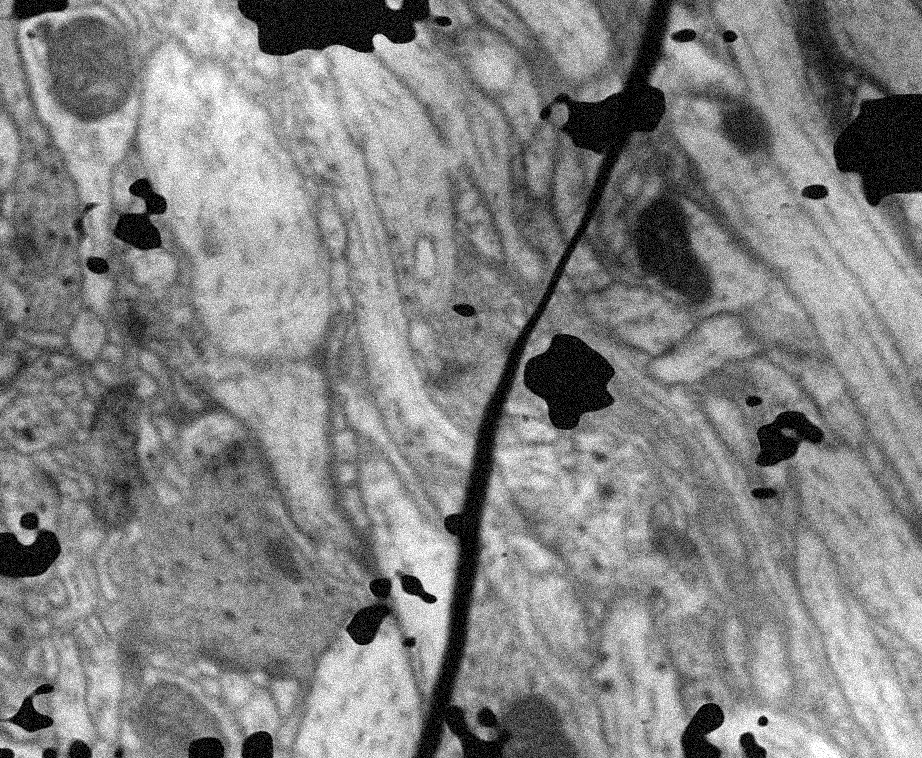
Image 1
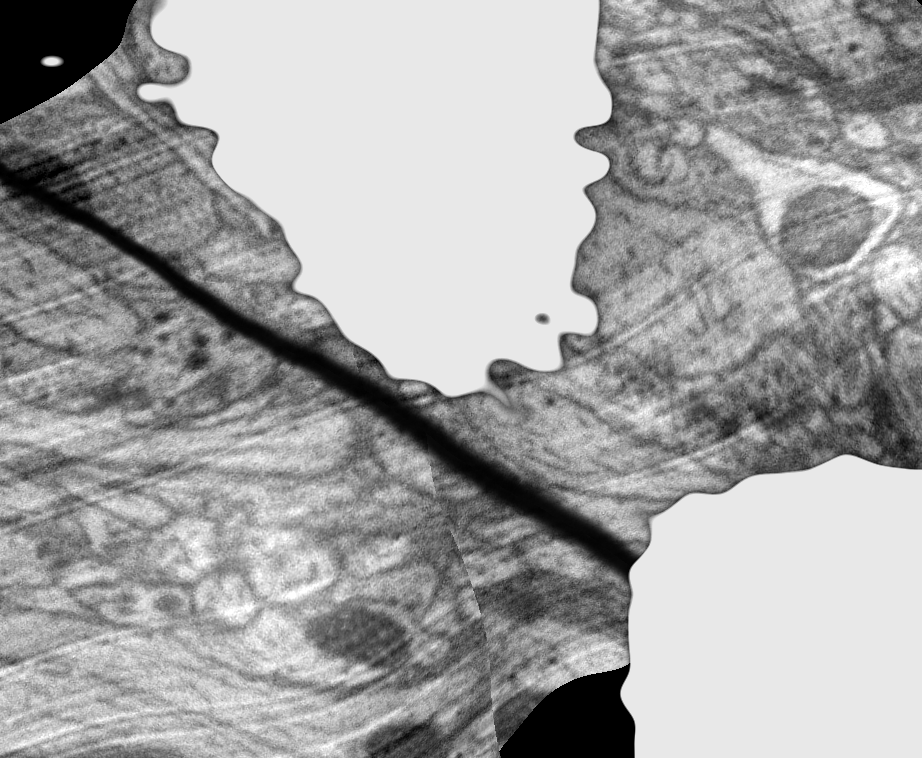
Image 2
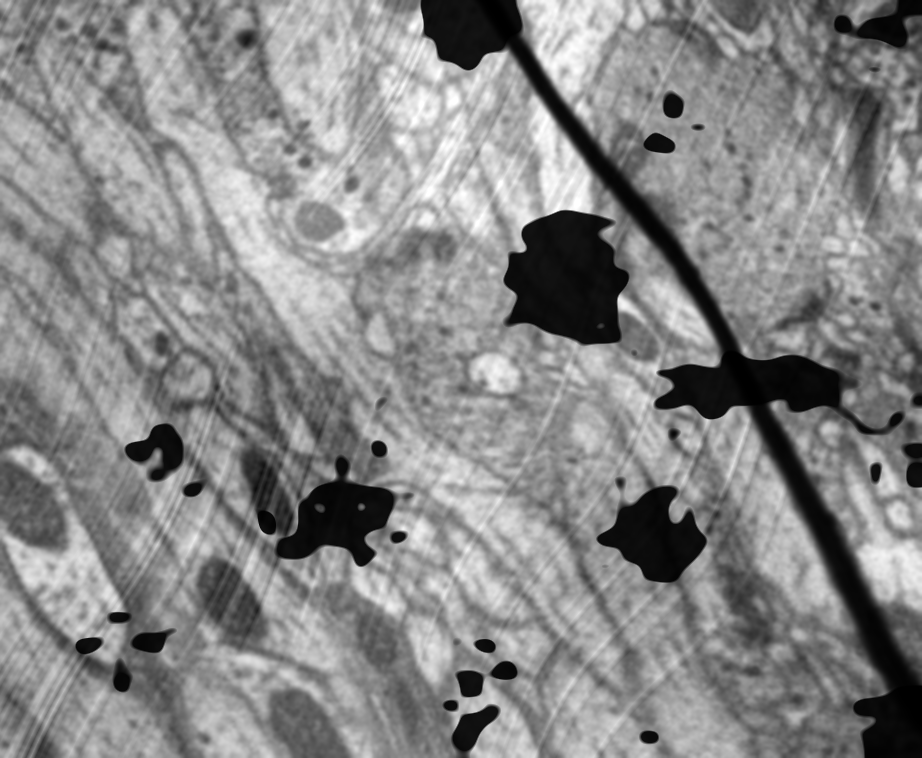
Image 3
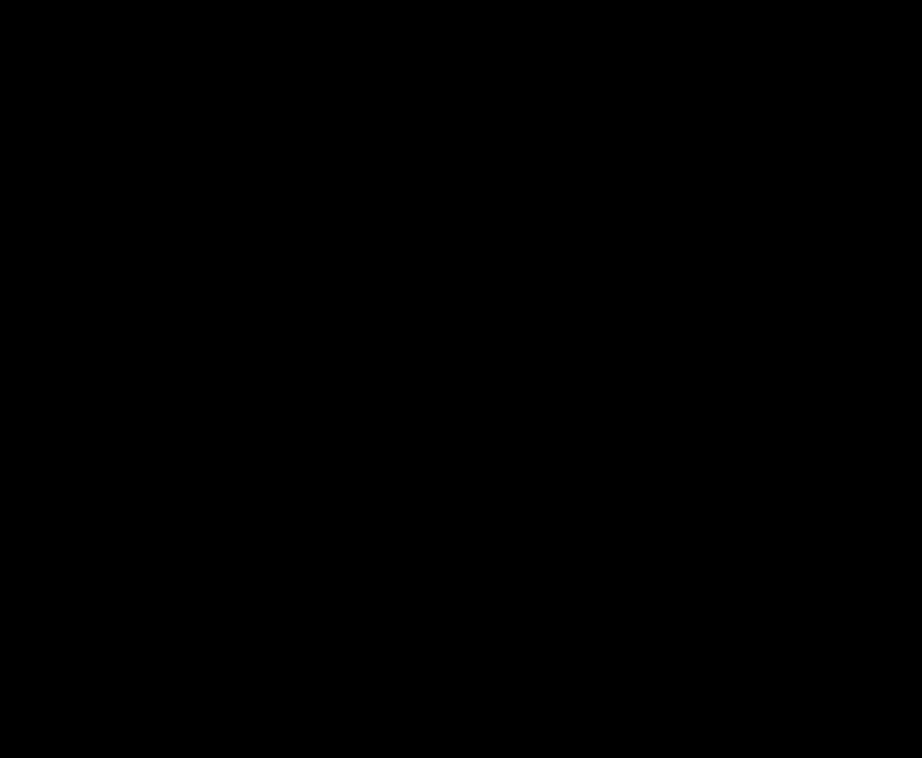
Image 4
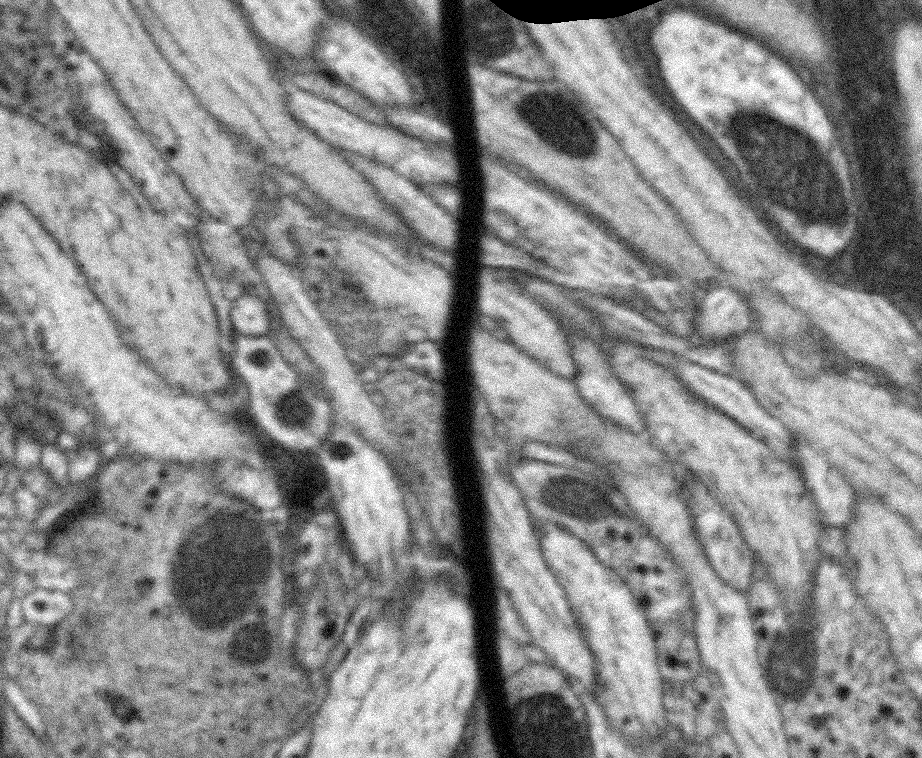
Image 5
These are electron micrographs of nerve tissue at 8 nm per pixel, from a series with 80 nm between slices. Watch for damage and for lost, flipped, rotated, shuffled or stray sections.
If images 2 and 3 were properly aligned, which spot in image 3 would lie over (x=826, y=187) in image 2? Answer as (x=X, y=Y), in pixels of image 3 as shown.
(x=917, y=608)

